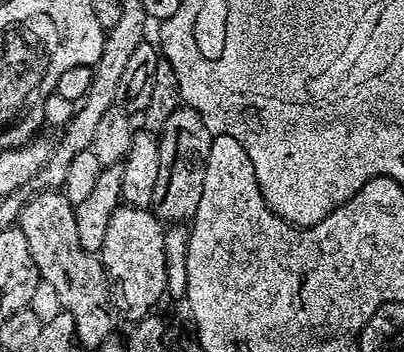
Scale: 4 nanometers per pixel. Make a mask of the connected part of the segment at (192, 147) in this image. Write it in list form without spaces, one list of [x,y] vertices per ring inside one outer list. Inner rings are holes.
[[[182,104],[172,112],[157,135],[160,172],[156,181],[152,212],[163,224],[175,220],[193,219],[196,208],[200,208],[200,196],[204,192],[204,172],[208,164],[208,148],[212,148],[214,135],[208,132],[200,112]]]

